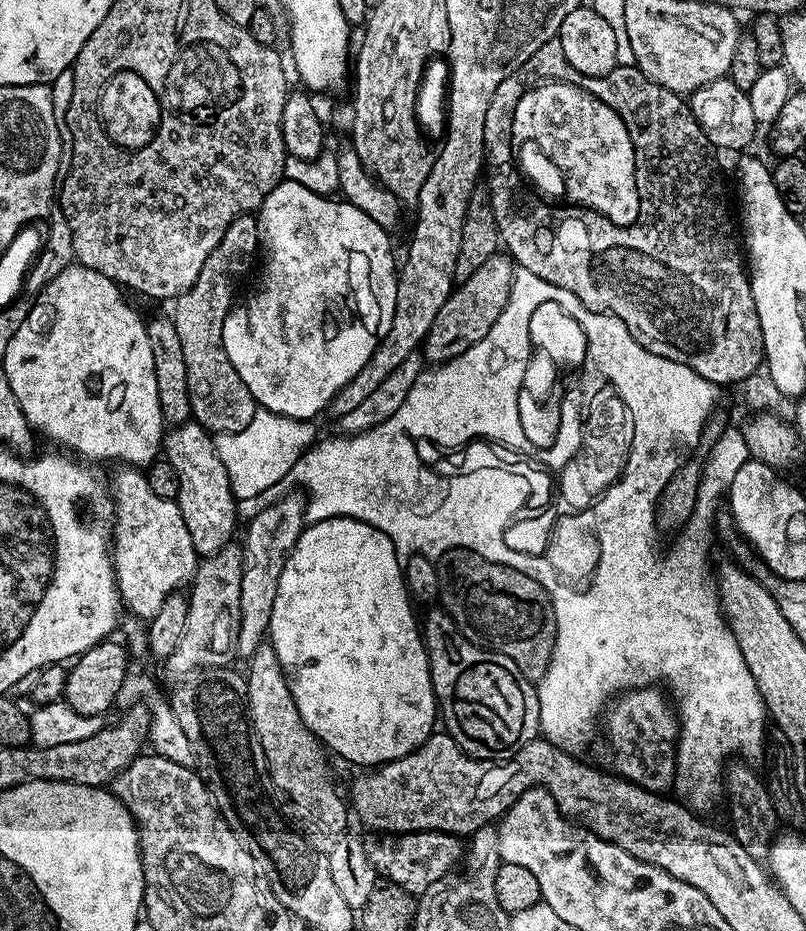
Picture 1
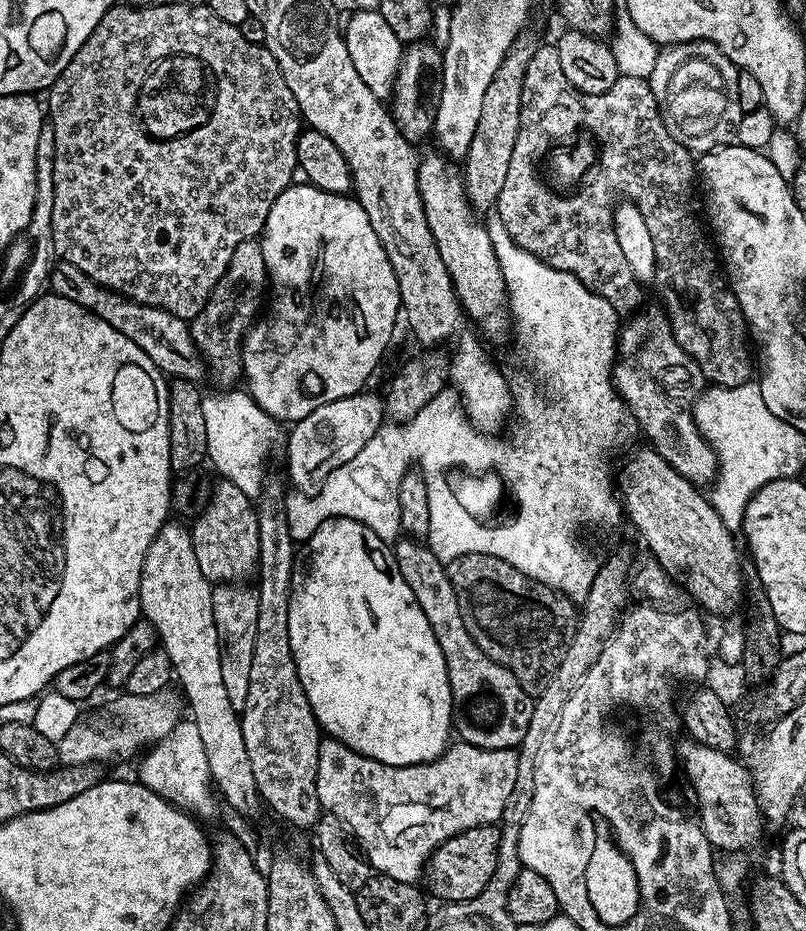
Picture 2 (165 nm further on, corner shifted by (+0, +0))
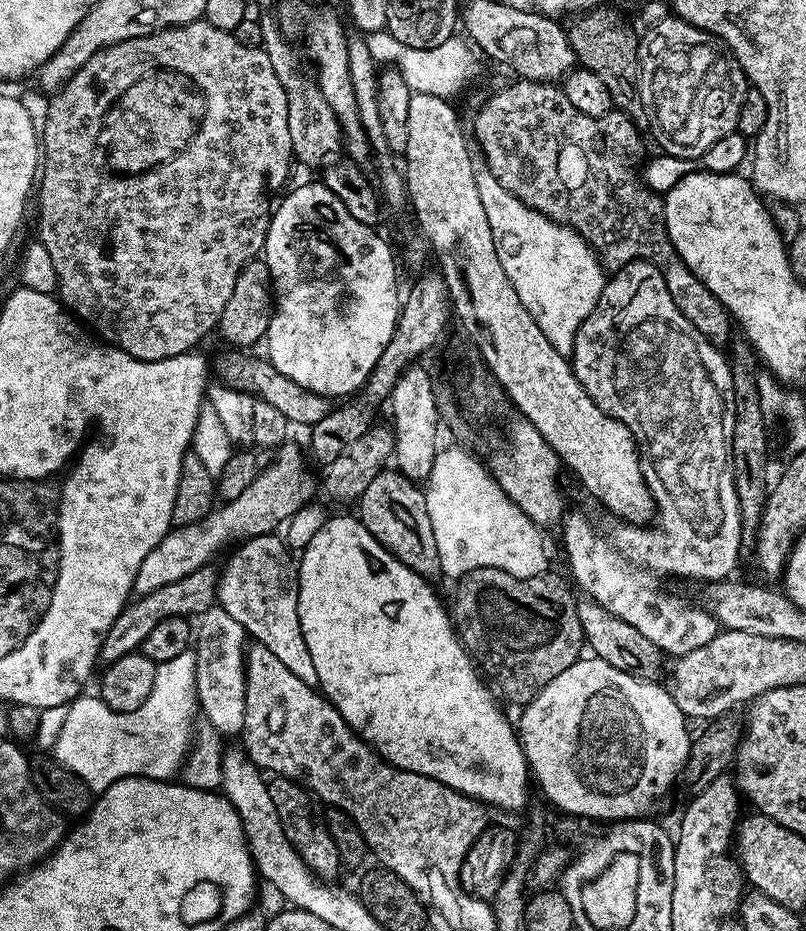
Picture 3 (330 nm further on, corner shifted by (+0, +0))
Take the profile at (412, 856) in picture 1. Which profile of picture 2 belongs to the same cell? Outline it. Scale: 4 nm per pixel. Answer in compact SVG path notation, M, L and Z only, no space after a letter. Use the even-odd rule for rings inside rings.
M496 824L474 826L470 830L462 830L462 834L454 834L454 838L442 842L432 851L422 869L423 883L428 883L427 891L432 891L440 902L478 898L478 894L490 886L490 878L494 878L499 845L500 830Z

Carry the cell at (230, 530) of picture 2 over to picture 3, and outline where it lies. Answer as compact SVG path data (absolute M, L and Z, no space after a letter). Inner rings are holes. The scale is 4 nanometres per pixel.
M279 535L249 536L239 545L240 548L228 560L228 565L218 572L216 581L216 599L219 607L230 614L237 622L242 622L245 633L255 643L266 646L270 654L278 657L278 662L294 674L294 678L302 678L302 682L318 685L318 674L314 670L314 661L310 658L310 650L306 650L306 638L302 638L302 626L298 618L298 586L300 578L297 565L294 563L293 553Z

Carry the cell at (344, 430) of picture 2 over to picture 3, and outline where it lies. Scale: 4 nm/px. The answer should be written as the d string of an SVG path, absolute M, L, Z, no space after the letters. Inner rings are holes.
M292 443L280 445L269 467L258 474L238 498L213 507L200 521L169 530L162 542L158 542L158 546L154 546L154 550L150 550L146 558L142 558L142 566L138 566L138 574L134 578L133 593L136 596L145 596L162 586L170 586L170 582L178 582L178 578L186 578L186 574L194 574L194 570L209 567L216 551L223 544L234 540L243 542L249 536L275 533L280 523L279 528L307 505L313 499L312 495L318 492L318 480L317 477L316 480L312 477L312 472L308 469L305 449L303 452L298 445Z

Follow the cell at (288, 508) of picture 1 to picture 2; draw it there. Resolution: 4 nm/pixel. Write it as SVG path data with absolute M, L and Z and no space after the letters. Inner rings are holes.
M225 582L212 589L214 622L218 626L222 686L230 698L230 706L242 710L250 690L250 666L254 659L254 638L258 638L258 594L255 587L240 582ZM248 587L248 588L244 588Z

